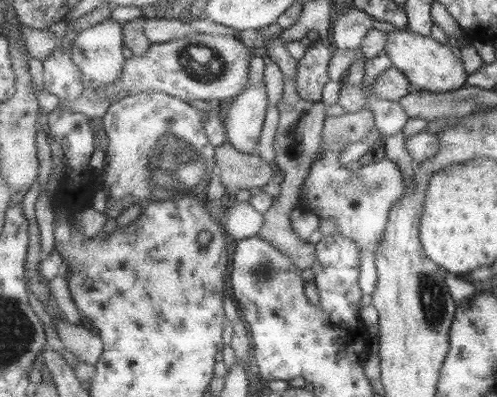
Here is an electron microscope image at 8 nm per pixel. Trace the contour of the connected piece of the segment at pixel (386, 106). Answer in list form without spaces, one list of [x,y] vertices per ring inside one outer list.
[[[374,83],[364,85],[364,89],[368,88],[369,92],[365,93],[367,97],[366,108],[370,108],[373,117],[373,125],[382,135],[394,135],[402,129],[406,120],[409,118],[397,101],[387,101],[382,99],[375,99],[372,88]]]

